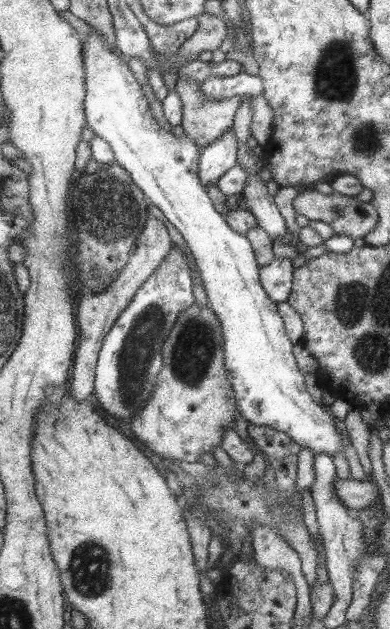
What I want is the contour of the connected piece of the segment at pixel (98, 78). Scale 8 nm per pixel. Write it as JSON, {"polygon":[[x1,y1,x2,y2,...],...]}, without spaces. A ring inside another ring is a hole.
{"polygon":[[89,26,89,34,83,43,82,50,82,64,85,67,87,125,91,127,94,135,109,144,115,163,130,174,134,184,143,190,147,199,177,229,177,233,185,241,187,251,193,256,206,293,206,303,221,322,225,353,224,367,230,385,233,387,238,413,247,423,271,427,271,429,285,433,300,447,307,447,314,454,327,453,332,456,341,453,343,456,341,435,337,432,331,413,314,403,311,395,307,393,302,371,299,371,292,355,294,345,287,338,277,303,262,287,258,275,259,268,255,262,254,250,249,239,244,234,235,233,227,224,226,218,215,211,203,188,203,183,199,181,198,161,201,149,189,137,174,137,155,123,155,119,151,117,149,105,143,97,141,85,135,81,129,67,121,63,121,60,105,44,101,34]]}

